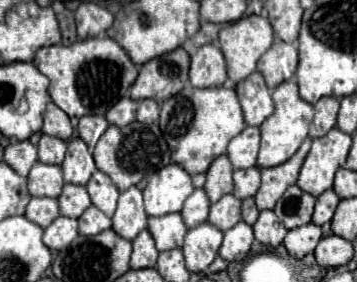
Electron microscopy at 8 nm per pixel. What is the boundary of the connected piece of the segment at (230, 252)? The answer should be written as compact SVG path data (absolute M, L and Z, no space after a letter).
M239 221L235 227L225 231L219 255L225 261L245 261L253 245L253 229L245 221Z

